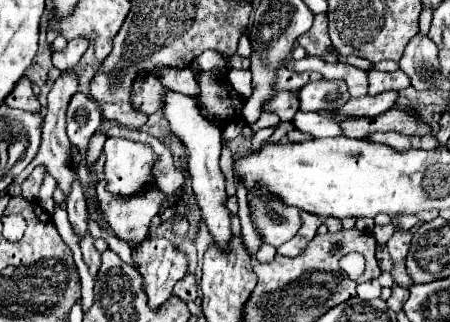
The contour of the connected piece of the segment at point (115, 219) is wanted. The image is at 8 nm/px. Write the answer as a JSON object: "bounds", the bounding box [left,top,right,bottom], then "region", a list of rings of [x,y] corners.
{"bounds":[96,180,164,242],"region":[[[104,180],[96,184],[96,192],[104,220],[110,224],[114,236],[124,242],[142,242],[148,236],[150,222],[164,200],[164,194],[156,186],[152,186],[144,198],[132,198],[132,202],[112,198],[112,194],[104,190]]]}

